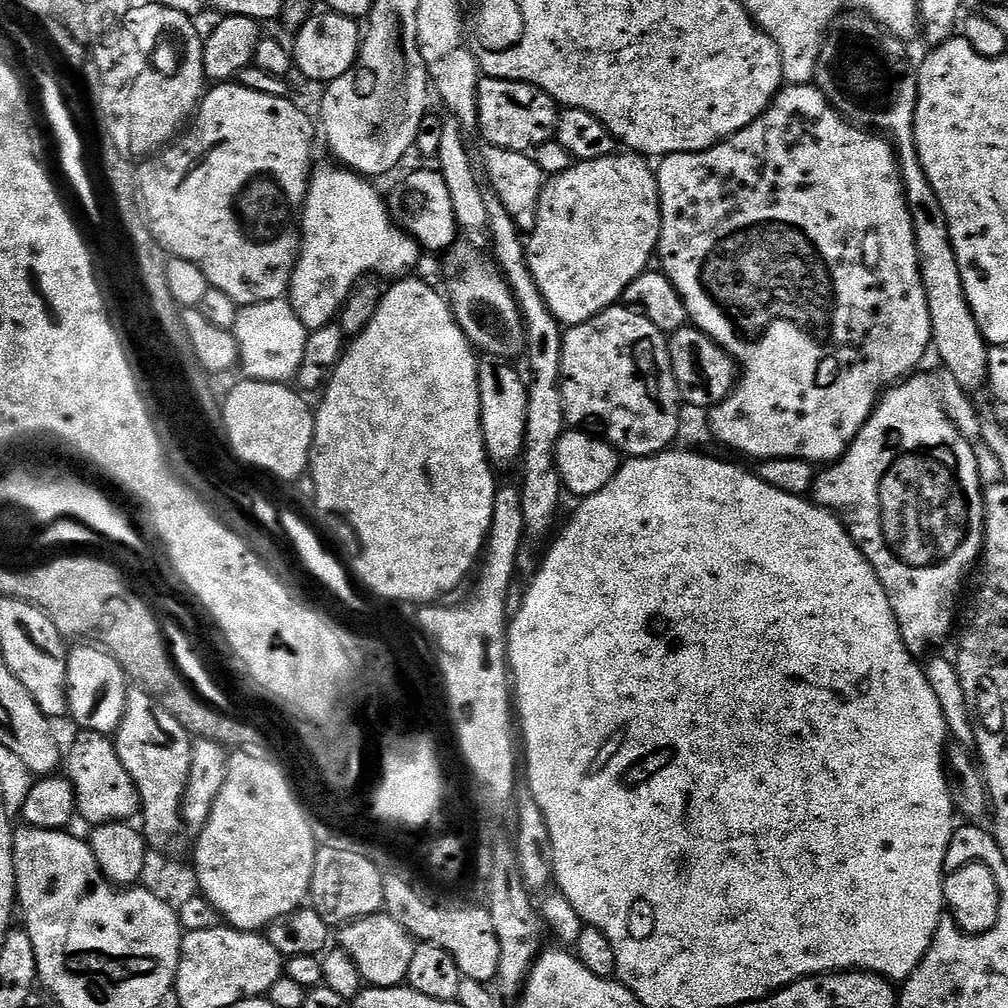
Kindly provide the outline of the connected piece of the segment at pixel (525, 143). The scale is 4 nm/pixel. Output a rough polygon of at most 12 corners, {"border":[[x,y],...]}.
{"border":[[484,76],[476,128],[484,144],[531,153],[556,135],[546,90]]}

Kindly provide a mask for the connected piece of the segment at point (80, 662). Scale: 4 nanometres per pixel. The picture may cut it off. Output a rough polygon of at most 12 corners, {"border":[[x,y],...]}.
{"border":[[88,642],[68,653],[68,716],[115,733],[130,687],[124,667]]}

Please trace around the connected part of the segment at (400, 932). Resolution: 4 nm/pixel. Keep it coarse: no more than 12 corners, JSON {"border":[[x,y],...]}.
{"border":[[392,916],[353,920],[339,947],[365,985],[407,981],[417,941]]}

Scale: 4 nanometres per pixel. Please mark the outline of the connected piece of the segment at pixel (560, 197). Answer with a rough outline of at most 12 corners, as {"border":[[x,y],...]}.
{"border":[[639,154],[573,163],[527,262],[561,325],[613,307],[660,242]]}

